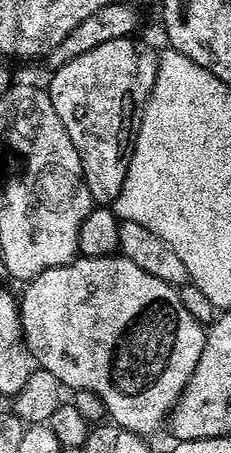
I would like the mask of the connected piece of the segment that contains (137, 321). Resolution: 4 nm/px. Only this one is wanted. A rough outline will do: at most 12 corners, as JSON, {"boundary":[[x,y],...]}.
{"boundary":[[78,256],[18,298],[39,369],[163,427],[205,323],[134,260]]}

